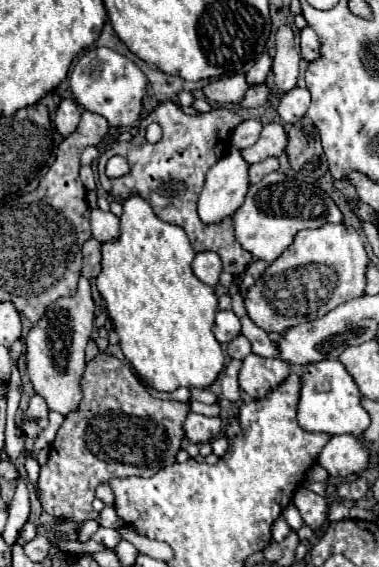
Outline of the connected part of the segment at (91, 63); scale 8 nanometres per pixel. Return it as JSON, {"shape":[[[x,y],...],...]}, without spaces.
{"shape":[[[93,48],[85,52],[69,78],[73,98],[77,104],[81,104],[85,110],[101,114],[107,118],[107,122],[117,126],[133,126],[139,120],[141,114],[141,100],[147,94],[147,78],[145,74],[125,56],[117,54],[111,48]]]}

